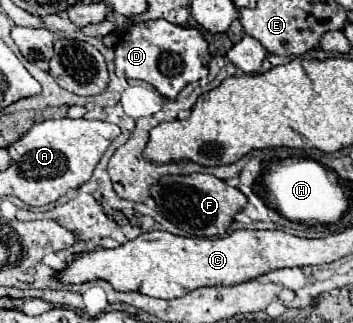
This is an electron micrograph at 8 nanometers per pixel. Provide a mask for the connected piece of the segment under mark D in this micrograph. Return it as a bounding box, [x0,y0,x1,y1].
[114,20,208,98]

